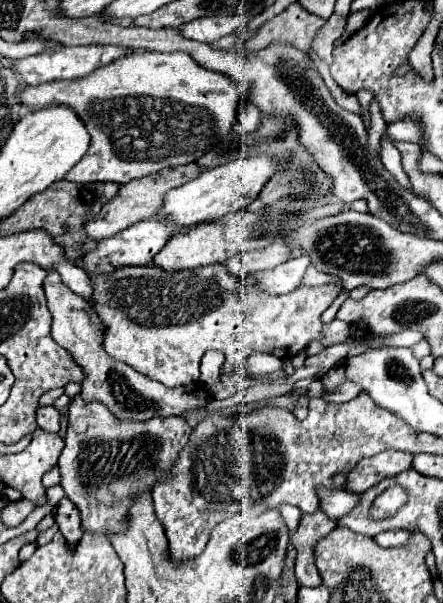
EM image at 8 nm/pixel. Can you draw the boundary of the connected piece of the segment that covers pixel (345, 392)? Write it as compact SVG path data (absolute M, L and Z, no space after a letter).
M346 382L346 384L342 384L342 386L338 386L338 388L334 388L332 392L324 392L324 400L328 400L328 402L336 402L336 404L342 404L342 402L350 402L350 400L354 400L358 394L360 394L362 390L360 390L360 386L358 384L354 384L354 382Z

